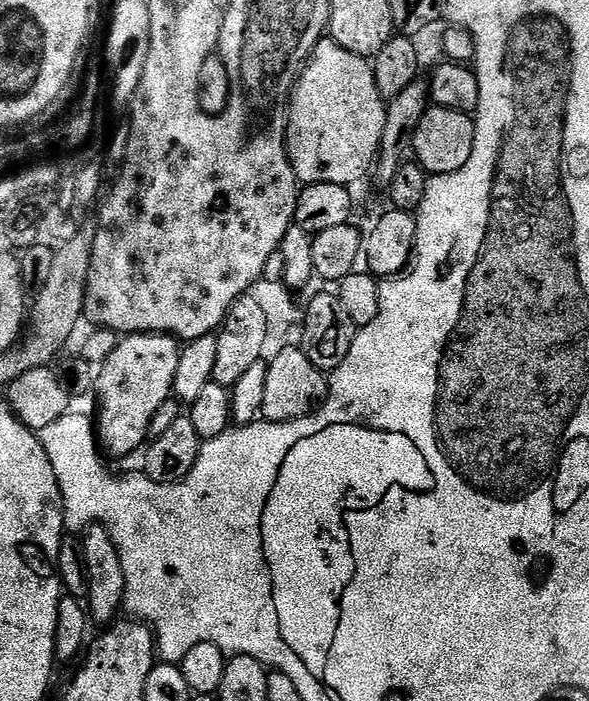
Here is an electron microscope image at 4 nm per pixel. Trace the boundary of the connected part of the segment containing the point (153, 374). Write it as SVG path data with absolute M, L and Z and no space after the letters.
M142 332L123 337L121 346L114 356L102 364L102 375L98 385L98 397L100 396L98 440L107 451L109 448L116 456L128 456L131 452L138 451L144 443L145 445L149 443L148 435L152 432L152 423L155 422L156 415L163 410L168 399L173 399L181 359L182 344L174 336Z

